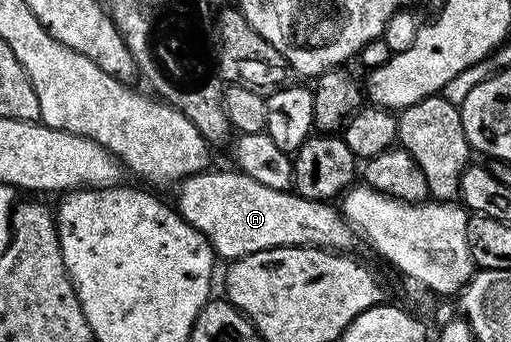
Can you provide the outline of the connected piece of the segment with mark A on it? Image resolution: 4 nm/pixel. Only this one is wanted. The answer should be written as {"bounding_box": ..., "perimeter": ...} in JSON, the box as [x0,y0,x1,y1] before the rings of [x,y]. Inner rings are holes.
{"bounding_box":[176,168,355,260],"perimeter":[[[207,168],[199,174],[189,174],[177,183],[178,202],[176,209],[192,228],[196,228],[210,241],[210,247],[219,259],[233,260],[243,258],[252,252],[264,252],[268,248],[281,246],[321,246],[324,250],[335,252],[353,251],[355,231],[342,216],[341,209],[330,202],[313,202],[301,198],[290,190],[277,190],[260,184],[260,180],[252,180],[252,176],[243,174],[237,168],[230,170],[214,170]]]}

